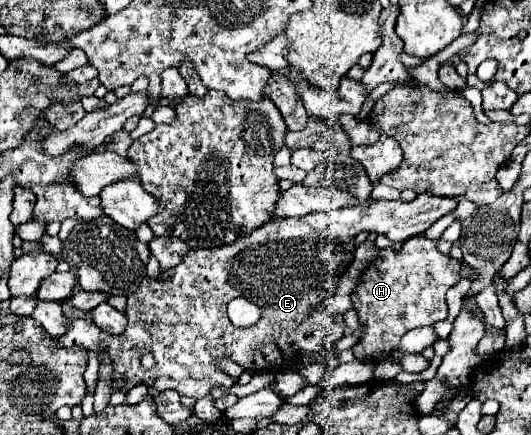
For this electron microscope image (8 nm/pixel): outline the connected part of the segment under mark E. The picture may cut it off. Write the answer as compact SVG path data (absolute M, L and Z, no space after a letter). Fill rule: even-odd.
M419 194L413 202L393 200L393 202L381 202L375 200L367 208L339 208L333 212L315 212L301 218L281 218L271 220L271 224L265 224L265 228L257 228L251 236L243 236L235 240L235 244L219 246L219 248L199 248L191 250L181 264L171 268L171 272L161 272L159 280L145 278L139 284L139 290L127 298L127 330L119 336L109 336L107 332L99 332L95 324L81 318L67 318L67 332L63 336L53 338L57 348L69 346L69 340L75 340L77 346L83 346L85 350L93 350L99 354L99 350L107 350L113 356L115 364L115 384L113 390L121 386L117 382L119 378L127 378L127 390L135 384L143 382L145 386L155 386L159 392L173 388L181 396L189 398L205 398L211 388L223 386L225 390L231 388L233 378L227 376L223 370L215 366L217 358L231 358L233 362L241 364L245 370L251 372L281 372L289 370L299 362L301 354L317 352L317 360L331 360L325 358L323 346L335 344L343 336L343 316L331 310L313 310L323 298L329 298L331 292L335 292L335 284L339 282L339 276L345 272L345 268L351 264L357 244L353 238L363 232L375 232L391 238L393 242L401 242L409 236L423 234L433 222L437 222L441 216L451 212L457 206L455 198L439 198L439 196L427 196ZM235 296L245 296L247 300L259 304L263 308L263 318L249 328L237 328L227 318L227 304ZM153 354L155 366L151 370L145 370L141 366L141 356Z

